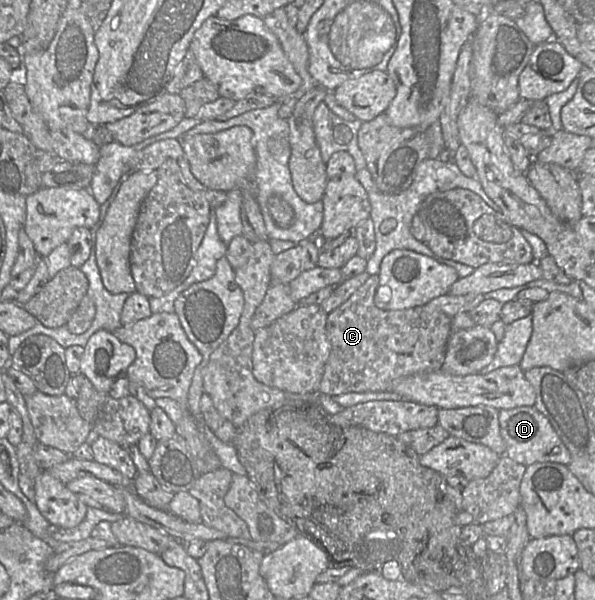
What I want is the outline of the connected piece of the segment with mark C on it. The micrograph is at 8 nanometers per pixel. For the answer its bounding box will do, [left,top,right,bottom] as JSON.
[319,275,452,396]

